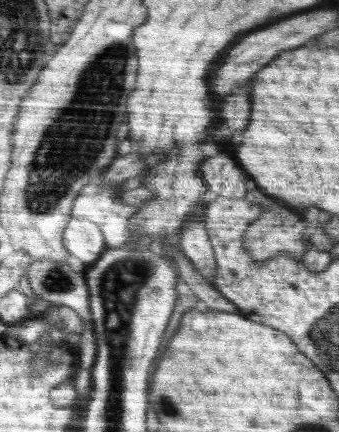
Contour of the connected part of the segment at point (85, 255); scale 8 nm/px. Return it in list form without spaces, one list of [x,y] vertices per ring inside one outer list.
[[[71,218],[63,232],[64,246],[89,267],[108,248],[104,233],[93,221]]]

